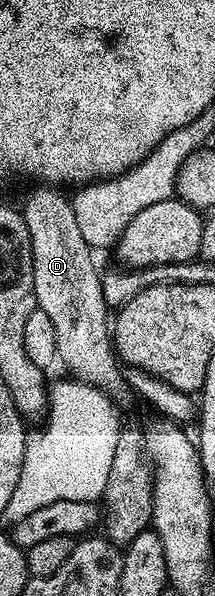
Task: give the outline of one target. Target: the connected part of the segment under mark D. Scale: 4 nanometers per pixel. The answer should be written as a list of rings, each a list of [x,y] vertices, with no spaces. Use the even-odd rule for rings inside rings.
[[[50,185],[35,188],[20,210],[32,241],[32,285],[36,289],[37,310],[48,313],[56,328],[58,359],[70,370],[67,372],[82,383],[91,383],[118,397],[128,386],[114,350],[112,319],[104,301],[102,275],[94,264],[91,240],[80,234],[74,204],[58,192],[61,190]]]

